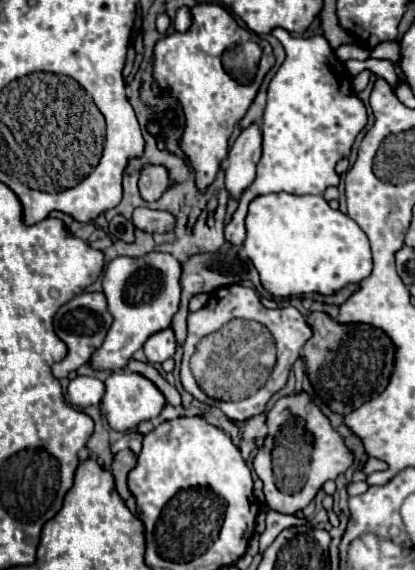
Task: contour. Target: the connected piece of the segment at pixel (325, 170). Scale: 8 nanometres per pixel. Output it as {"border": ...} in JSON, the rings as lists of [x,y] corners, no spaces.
{"border":[[[274,29],[272,35],[284,45],[286,59],[268,85],[268,101],[266,101],[266,109],[264,109],[264,117],[262,117],[262,133],[264,133],[262,159],[258,163],[256,179],[240,195],[238,207],[232,213],[230,223],[224,227],[226,241],[236,247],[244,243],[244,237],[246,237],[244,217],[246,217],[248,203],[254,197],[266,195],[266,193],[278,193],[278,191],[286,191],[290,195],[322,195],[328,187],[332,187],[332,185],[336,187],[340,177],[336,175],[334,167],[340,159],[350,155],[350,149],[352,149],[358,133],[366,127],[366,121],[368,121],[366,107],[352,89],[350,73],[344,69],[344,63],[340,63],[336,59],[334,49],[330,47],[330,43],[326,41],[324,35],[314,35],[304,39],[304,37],[292,37],[284,29]]]}

